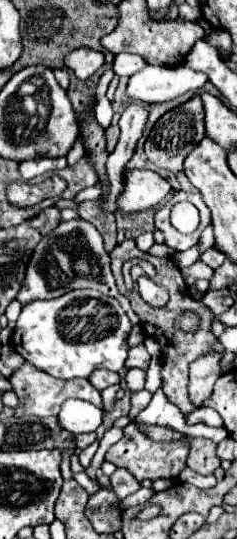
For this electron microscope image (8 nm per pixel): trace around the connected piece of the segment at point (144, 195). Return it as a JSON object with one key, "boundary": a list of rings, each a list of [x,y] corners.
{"boundary":[[[129,170],[125,172],[125,192],[119,200],[119,210],[123,212],[141,212],[147,208],[159,206],[169,194],[173,186],[153,170]]]}

